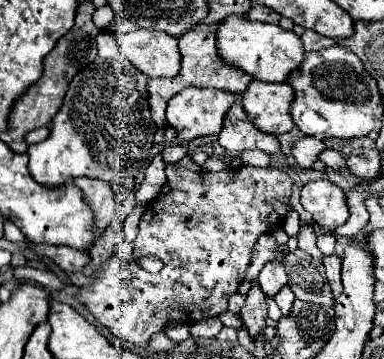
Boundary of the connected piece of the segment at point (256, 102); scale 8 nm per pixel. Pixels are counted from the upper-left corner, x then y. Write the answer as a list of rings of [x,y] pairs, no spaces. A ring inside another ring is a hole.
[[[253,80],[243,92],[243,108],[247,118],[259,130],[267,134],[285,134],[295,124],[289,118],[289,102],[293,102],[293,90],[289,84],[269,84]]]

